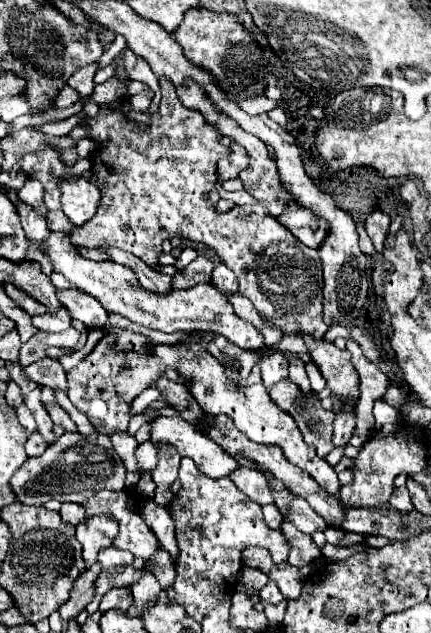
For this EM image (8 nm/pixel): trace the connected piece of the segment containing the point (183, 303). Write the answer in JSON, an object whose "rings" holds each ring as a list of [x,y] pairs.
{"rings":[[[51,232],[47,238],[47,256],[53,264],[53,270],[63,274],[75,288],[91,294],[97,298],[107,312],[117,312],[131,322],[137,322],[145,328],[161,330],[161,332],[189,332],[189,330],[211,330],[215,334],[225,336],[227,340],[235,342],[241,348],[261,348],[265,346],[263,334],[243,318],[239,318],[227,298],[213,288],[211,284],[197,284],[197,288],[177,290],[171,292],[151,292],[143,288],[133,270],[117,262],[95,262],[79,256],[71,244],[69,236],[61,232]]]}

